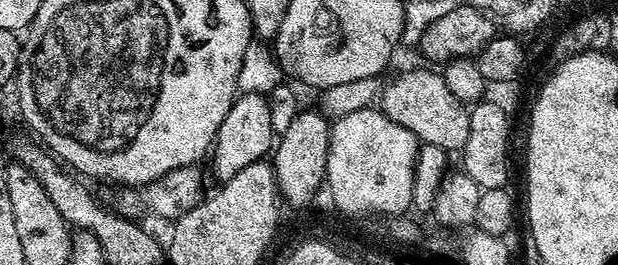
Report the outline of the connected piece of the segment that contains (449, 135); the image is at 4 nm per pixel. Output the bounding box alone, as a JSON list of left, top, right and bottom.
[380,70,468,153]

